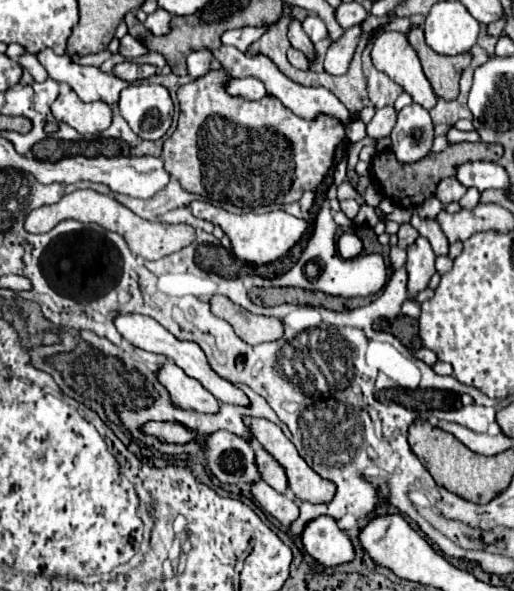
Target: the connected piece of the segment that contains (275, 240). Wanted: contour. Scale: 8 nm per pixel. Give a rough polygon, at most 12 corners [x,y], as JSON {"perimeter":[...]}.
{"perimeter":[[192,201],[194,217],[220,225],[236,257],[284,257],[308,221],[280,209],[230,213]]}

